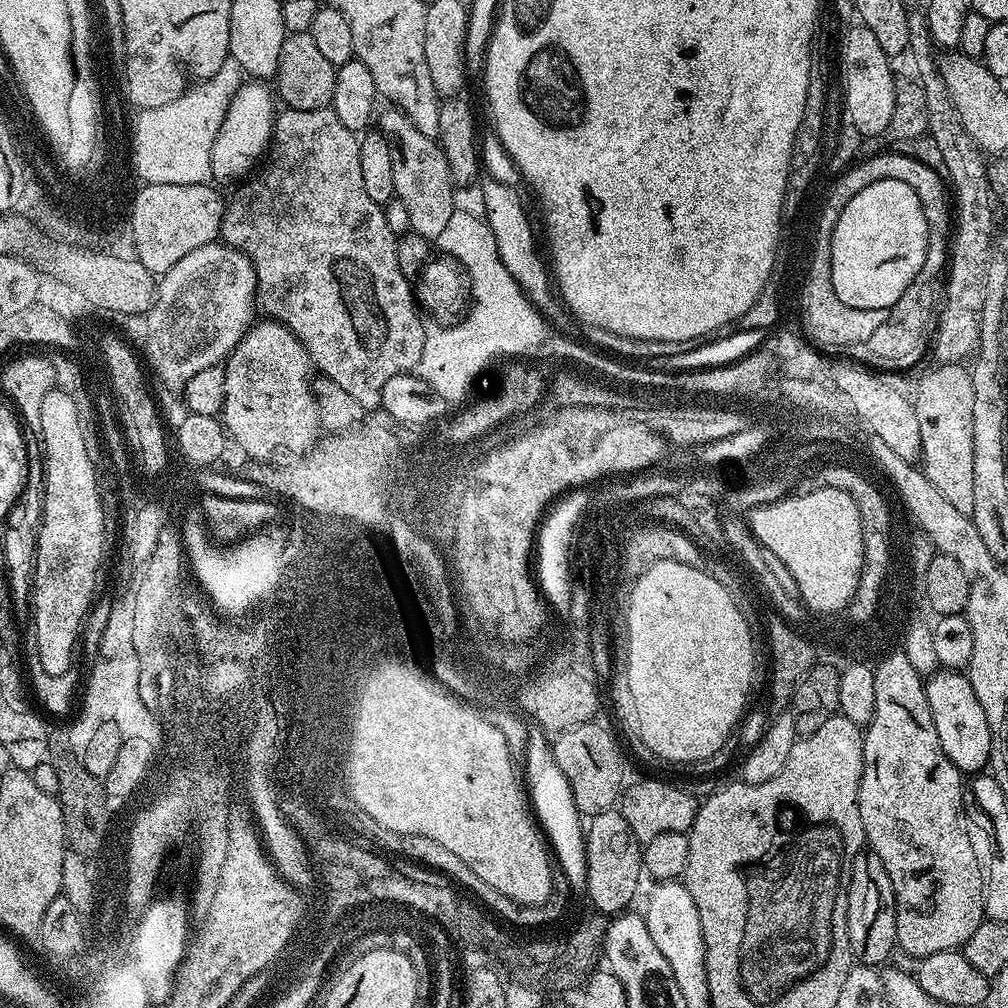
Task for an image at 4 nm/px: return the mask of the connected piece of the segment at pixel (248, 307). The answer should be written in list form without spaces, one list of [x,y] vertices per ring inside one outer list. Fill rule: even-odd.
[[[213,242],[186,254],[161,276],[152,306],[144,318],[148,326],[144,354],[168,391],[181,393],[190,378],[203,370],[219,367],[227,359],[234,346],[255,323],[254,310],[258,306],[256,290],[257,275],[254,274],[253,264],[236,248],[222,242]]]

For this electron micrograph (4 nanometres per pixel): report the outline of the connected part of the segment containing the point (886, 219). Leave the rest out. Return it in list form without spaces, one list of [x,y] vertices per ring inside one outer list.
[[[878,178],[872,184],[866,184],[860,188],[858,194],[854,194],[854,198],[850,198],[850,202],[846,202],[846,206],[834,226],[832,238],[832,281],[834,282],[834,294],[838,294],[840,303],[844,308],[857,308],[858,310],[866,310],[873,314],[883,313],[885,310],[892,308],[894,302],[904,300],[909,295],[908,287],[910,282],[914,282],[916,275],[924,271],[927,249],[928,227],[926,226],[926,214],[922,214],[922,202],[918,202],[918,194],[914,194],[914,190],[910,190],[910,186],[906,186],[906,182]]]

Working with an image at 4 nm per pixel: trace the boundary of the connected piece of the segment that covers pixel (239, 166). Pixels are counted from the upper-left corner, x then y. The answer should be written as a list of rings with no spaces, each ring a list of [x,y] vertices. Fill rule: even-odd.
[[[241,83],[240,89],[236,91],[226,110],[226,118],[222,122],[218,134],[214,138],[214,146],[210,150],[210,170],[213,181],[243,181],[261,163],[272,139],[272,121],[274,119],[272,96],[274,100],[273,89],[267,83]]]

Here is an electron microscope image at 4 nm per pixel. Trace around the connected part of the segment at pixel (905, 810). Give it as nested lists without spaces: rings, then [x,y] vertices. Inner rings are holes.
[[[902,650],[892,652],[880,665],[874,668],[874,714],[872,720],[867,724],[864,732],[864,769],[860,779],[860,793],[858,794],[858,806],[862,814],[862,826],[864,827],[864,839],[867,847],[886,866],[886,874],[890,874],[890,882],[896,899],[896,943],[899,951],[905,952],[908,956],[923,958],[930,954],[939,952],[950,952],[963,949],[964,943],[978,930],[978,926],[984,923],[984,878],[980,871],[980,863],[976,857],[976,845],[969,833],[966,831],[966,824],[962,817],[966,812],[966,784],[962,774],[946,758],[946,750],[942,750],[942,742],[938,742],[938,730],[934,730],[934,718],[930,706],[926,702],[925,681],[914,666],[906,658]]]

